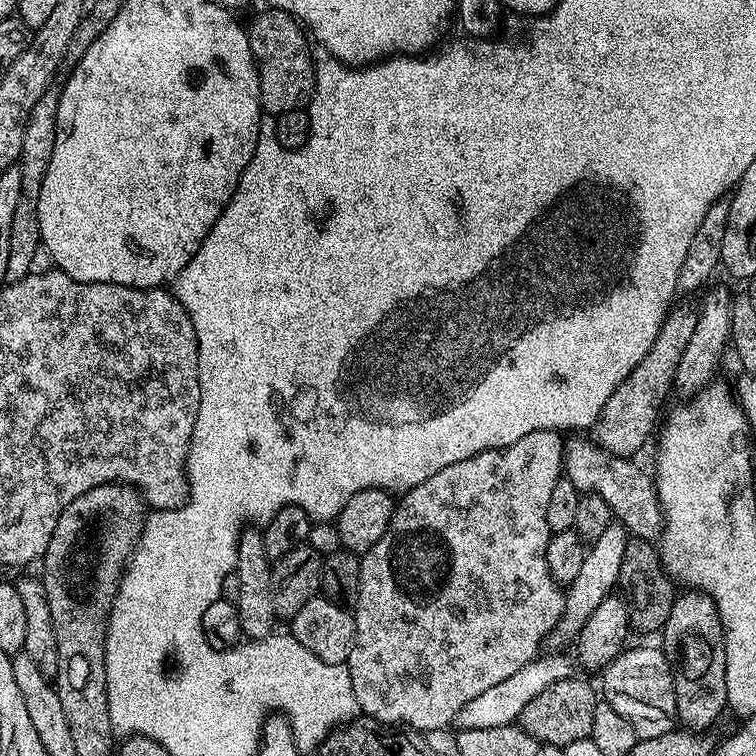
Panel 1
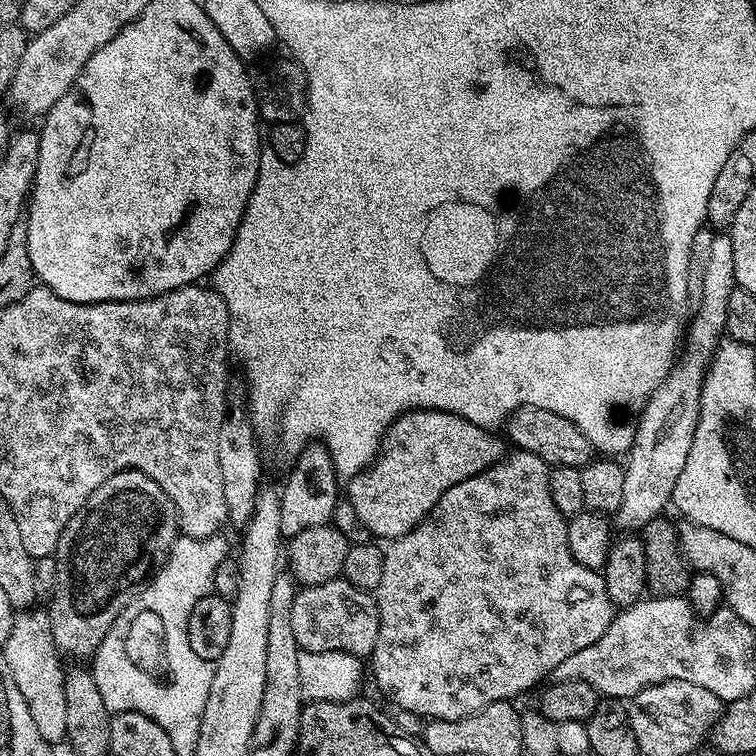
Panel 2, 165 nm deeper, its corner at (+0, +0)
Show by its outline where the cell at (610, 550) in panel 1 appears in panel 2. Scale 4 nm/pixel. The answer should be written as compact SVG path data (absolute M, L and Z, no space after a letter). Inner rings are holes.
M713 235L706 267L702 277L702 302L695 305L686 330L682 351L673 364L670 374L654 390L643 411L636 420L636 434L632 448L626 453L622 504L614 513L617 529L632 534L642 530L646 522L661 515L669 507L672 491L686 466L690 446L694 442L694 430L700 425L702 386L716 349L725 339L726 309L730 294L736 288L734 278L734 242L731 235ZM620 527L620 528L619 528Z

